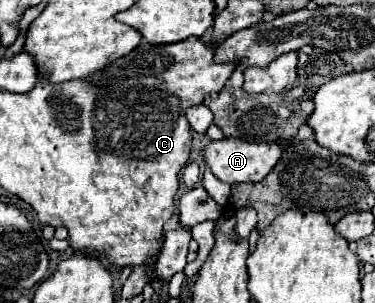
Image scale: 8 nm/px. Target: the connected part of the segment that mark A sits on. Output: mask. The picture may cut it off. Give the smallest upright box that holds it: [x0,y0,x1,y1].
[205,138,285,184]

